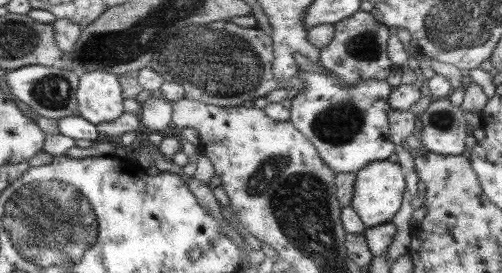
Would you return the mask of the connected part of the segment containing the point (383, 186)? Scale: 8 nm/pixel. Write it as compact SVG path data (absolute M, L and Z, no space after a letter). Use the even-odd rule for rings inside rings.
M387 160L375 161L356 173L350 208L355 211L366 227L389 224L399 210L401 194L403 194L401 168L397 166L397 163L391 164Z

